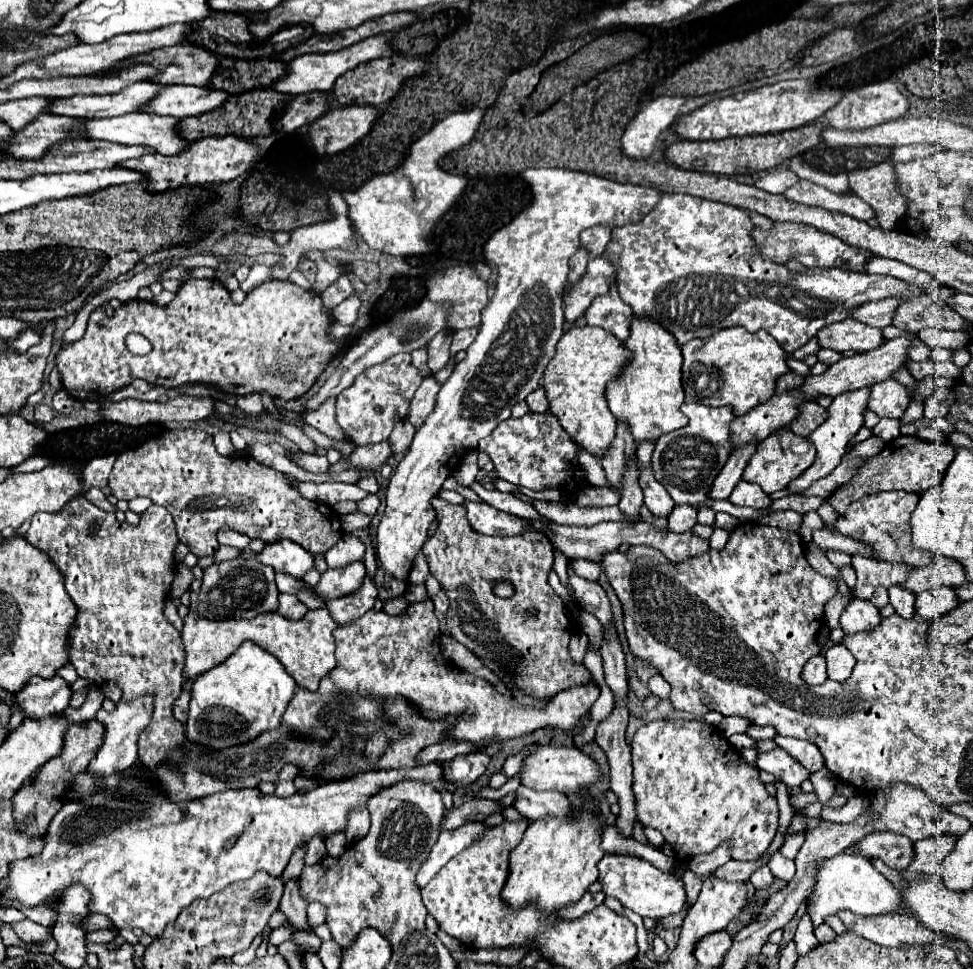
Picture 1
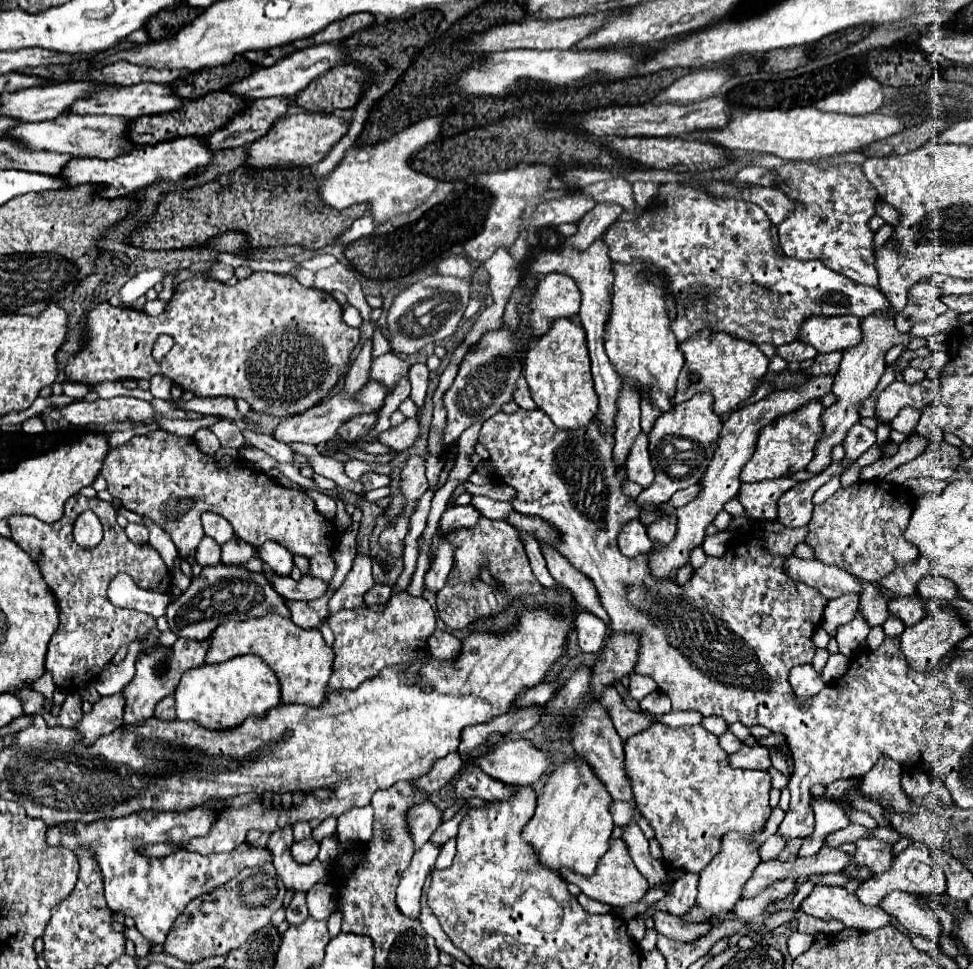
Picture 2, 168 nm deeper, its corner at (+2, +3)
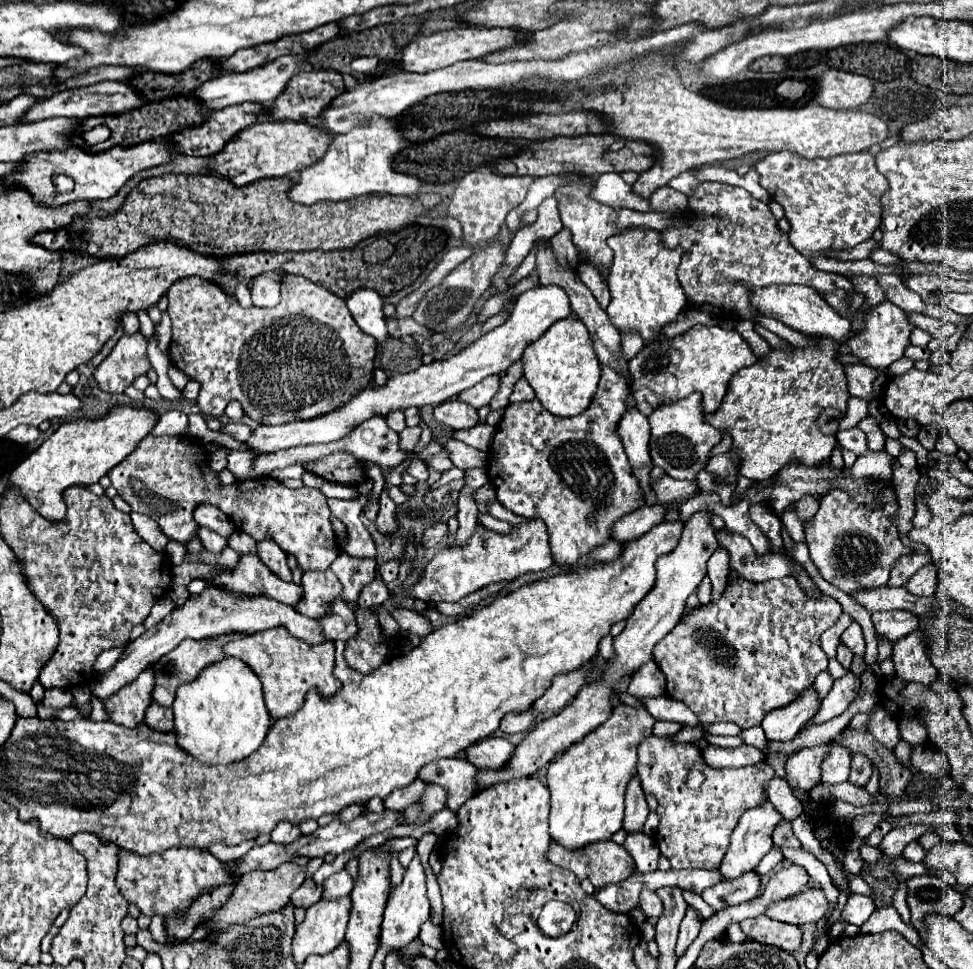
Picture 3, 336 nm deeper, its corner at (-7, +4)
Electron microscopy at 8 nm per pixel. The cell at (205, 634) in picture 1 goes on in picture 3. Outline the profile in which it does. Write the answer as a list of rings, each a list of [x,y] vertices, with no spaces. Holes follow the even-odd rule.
[[[270,628],[264,632],[248,634],[236,642],[226,644],[226,656],[246,662],[262,682],[264,700],[274,720],[292,716],[302,704],[308,690],[316,688],[322,698],[330,698],[340,690],[340,680],[334,676],[334,644],[324,642],[310,646],[300,638],[294,638],[286,628]]]

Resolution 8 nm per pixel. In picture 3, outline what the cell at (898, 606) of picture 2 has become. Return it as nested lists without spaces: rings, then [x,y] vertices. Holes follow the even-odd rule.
[[[904,610],[874,612],[872,622],[874,622],[876,634],[892,644],[918,628],[918,618],[912,616],[912,612],[904,612]]]

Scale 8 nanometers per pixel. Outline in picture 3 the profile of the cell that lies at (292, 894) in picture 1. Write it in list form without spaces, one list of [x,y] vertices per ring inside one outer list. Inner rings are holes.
[[[280,822],[280,824],[272,830],[270,836],[272,836],[272,842],[276,842],[276,844],[290,844],[290,842],[294,842],[296,838],[300,838],[302,832],[300,832],[298,824]]]

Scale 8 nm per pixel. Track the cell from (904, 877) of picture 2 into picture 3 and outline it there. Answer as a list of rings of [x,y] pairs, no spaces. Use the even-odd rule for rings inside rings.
[[[852,894],[852,896],[848,896],[848,900],[842,908],[842,920],[848,924],[854,924],[854,926],[862,926],[874,910],[876,910],[876,904],[870,896]]]

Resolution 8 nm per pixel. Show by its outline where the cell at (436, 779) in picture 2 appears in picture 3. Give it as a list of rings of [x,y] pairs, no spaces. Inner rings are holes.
[[[414,780],[414,784],[410,784],[408,788],[398,788],[396,792],[388,794],[386,798],[382,798],[384,808],[398,812],[398,810],[404,810],[404,808],[412,806],[412,804],[420,798],[420,794],[424,792],[426,786],[428,786],[428,784],[422,782],[422,780]]]

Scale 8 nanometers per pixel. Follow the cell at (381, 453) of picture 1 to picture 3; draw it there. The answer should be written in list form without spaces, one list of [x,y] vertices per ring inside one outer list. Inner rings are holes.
[[[448,400],[444,404],[438,404],[434,408],[434,418],[442,426],[450,426],[454,430],[458,428],[474,428],[480,424],[478,410],[472,408],[470,404],[464,404],[460,400]]]

